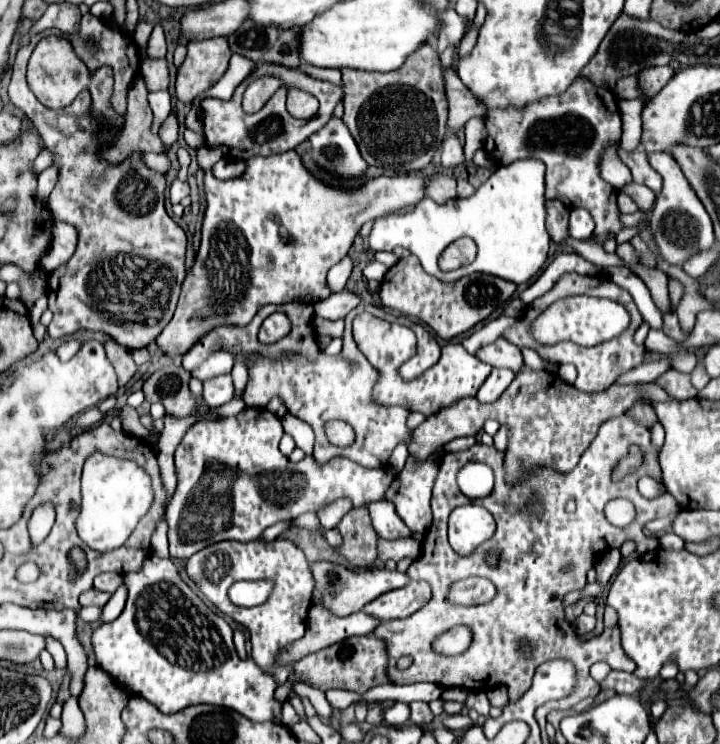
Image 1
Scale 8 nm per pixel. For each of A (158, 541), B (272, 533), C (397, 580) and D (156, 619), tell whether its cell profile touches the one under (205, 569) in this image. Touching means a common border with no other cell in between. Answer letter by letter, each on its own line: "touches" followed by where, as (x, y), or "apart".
A: apart
B: touches (269, 540)
C: touches (313, 581)
D: touches (264, 670)

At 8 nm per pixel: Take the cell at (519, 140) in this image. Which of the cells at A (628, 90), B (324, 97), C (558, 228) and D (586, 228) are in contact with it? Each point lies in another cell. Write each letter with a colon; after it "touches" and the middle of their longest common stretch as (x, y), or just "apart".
A: touches (615, 94)
B: apart
C: touches (559, 201)
D: touches (590, 214)

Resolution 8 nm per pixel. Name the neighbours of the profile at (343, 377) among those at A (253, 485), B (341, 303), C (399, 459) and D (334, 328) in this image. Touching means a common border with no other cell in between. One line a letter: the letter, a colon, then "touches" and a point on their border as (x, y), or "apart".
A: touches (350, 460)
B: touches (352, 309)
C: touches (393, 450)
D: touches (313, 325)

